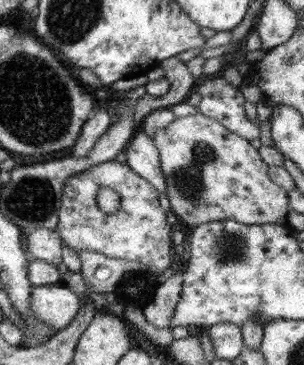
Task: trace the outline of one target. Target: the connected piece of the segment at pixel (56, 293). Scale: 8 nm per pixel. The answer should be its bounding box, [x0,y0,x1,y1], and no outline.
[30,283,81,331]

